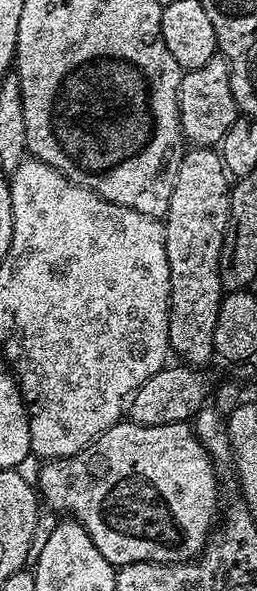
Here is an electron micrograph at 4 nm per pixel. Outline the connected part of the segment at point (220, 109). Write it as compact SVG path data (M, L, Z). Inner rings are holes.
M217 54L206 66L187 69L180 77L180 134L189 145L211 148L234 126L238 109L230 90L228 62Z

